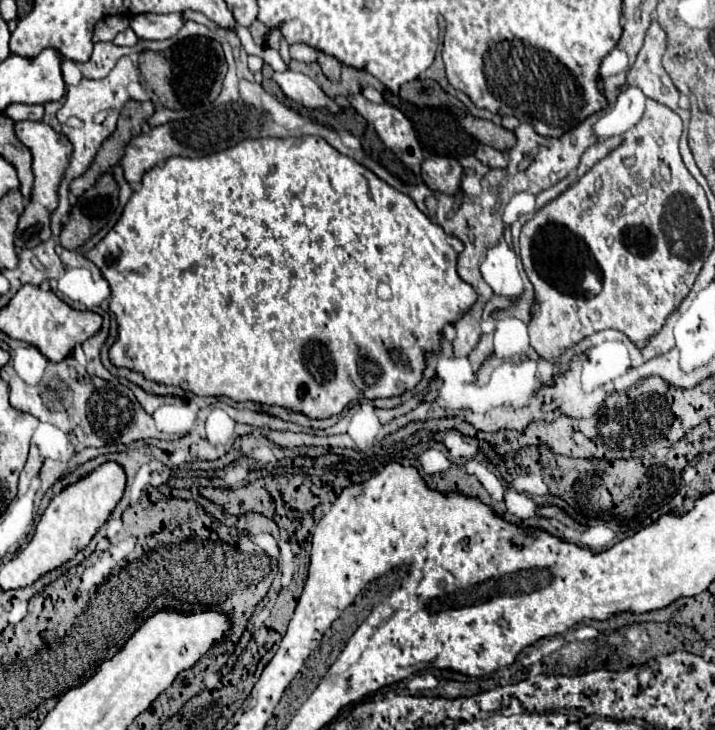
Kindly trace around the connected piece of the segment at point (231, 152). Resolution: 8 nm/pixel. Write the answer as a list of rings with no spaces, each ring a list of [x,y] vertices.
[[[306,135],[288,139],[246,139],[214,155],[168,159],[164,167],[154,167],[142,177],[140,189],[130,197],[116,227],[110,229],[86,257],[112,285],[109,310],[118,319],[118,341],[110,349],[112,365],[128,367],[150,381],[182,387],[196,395],[280,405],[288,411],[304,413],[310,419],[328,419],[342,413],[352,401],[398,397],[422,381],[426,353],[440,351],[444,325],[458,321],[478,299],[476,291],[456,273],[458,253],[462,253],[462,249],[462,241],[446,235],[408,195],[392,189],[372,171],[338,153],[322,137]]]

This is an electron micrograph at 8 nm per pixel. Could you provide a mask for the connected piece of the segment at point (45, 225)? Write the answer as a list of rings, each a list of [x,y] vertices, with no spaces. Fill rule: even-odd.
[[[18,121],[16,123],[16,135],[18,139],[30,149],[34,163],[34,189],[32,197],[18,221],[18,231],[16,231],[16,247],[18,249],[32,249],[52,237],[50,231],[50,215],[58,207],[58,185],[66,173],[66,165],[70,163],[70,153],[72,153],[72,143],[64,133],[56,133],[50,125],[42,121]]]

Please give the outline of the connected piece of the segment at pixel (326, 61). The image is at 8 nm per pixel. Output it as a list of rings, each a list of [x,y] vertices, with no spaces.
[[[320,53],[320,55],[318,55],[318,65],[320,65],[322,73],[324,73],[330,81],[338,81],[338,77],[340,77],[340,67],[342,67],[342,65],[340,65],[332,55]]]

